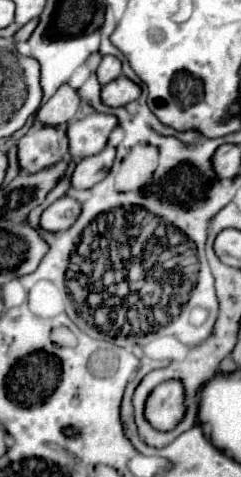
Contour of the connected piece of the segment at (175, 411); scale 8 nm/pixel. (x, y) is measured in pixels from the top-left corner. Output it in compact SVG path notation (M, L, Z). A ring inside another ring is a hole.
M165 381L145 401L145 419L157 431L171 431L183 419L183 385Z

